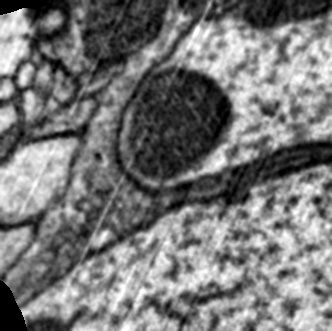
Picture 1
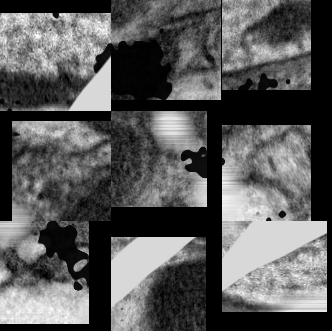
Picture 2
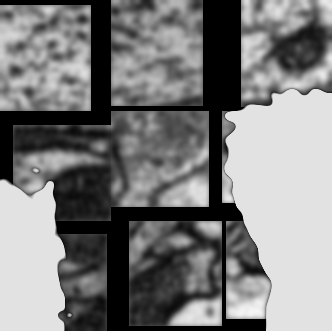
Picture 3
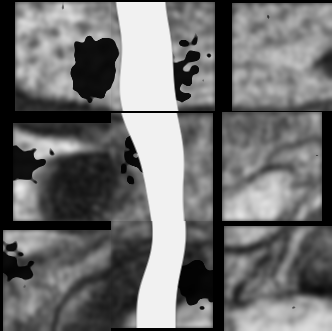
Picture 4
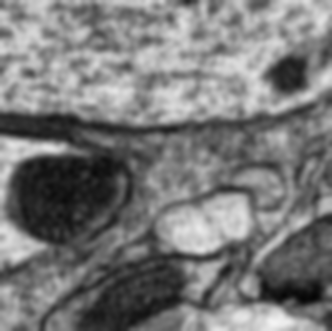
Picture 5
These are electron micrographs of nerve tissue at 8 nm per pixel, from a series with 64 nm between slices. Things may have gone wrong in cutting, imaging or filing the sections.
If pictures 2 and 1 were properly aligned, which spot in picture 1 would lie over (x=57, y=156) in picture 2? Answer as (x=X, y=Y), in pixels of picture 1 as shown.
(x=204, y=20)

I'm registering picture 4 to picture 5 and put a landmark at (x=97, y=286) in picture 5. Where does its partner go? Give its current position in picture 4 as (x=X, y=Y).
(x=104, y=279)

